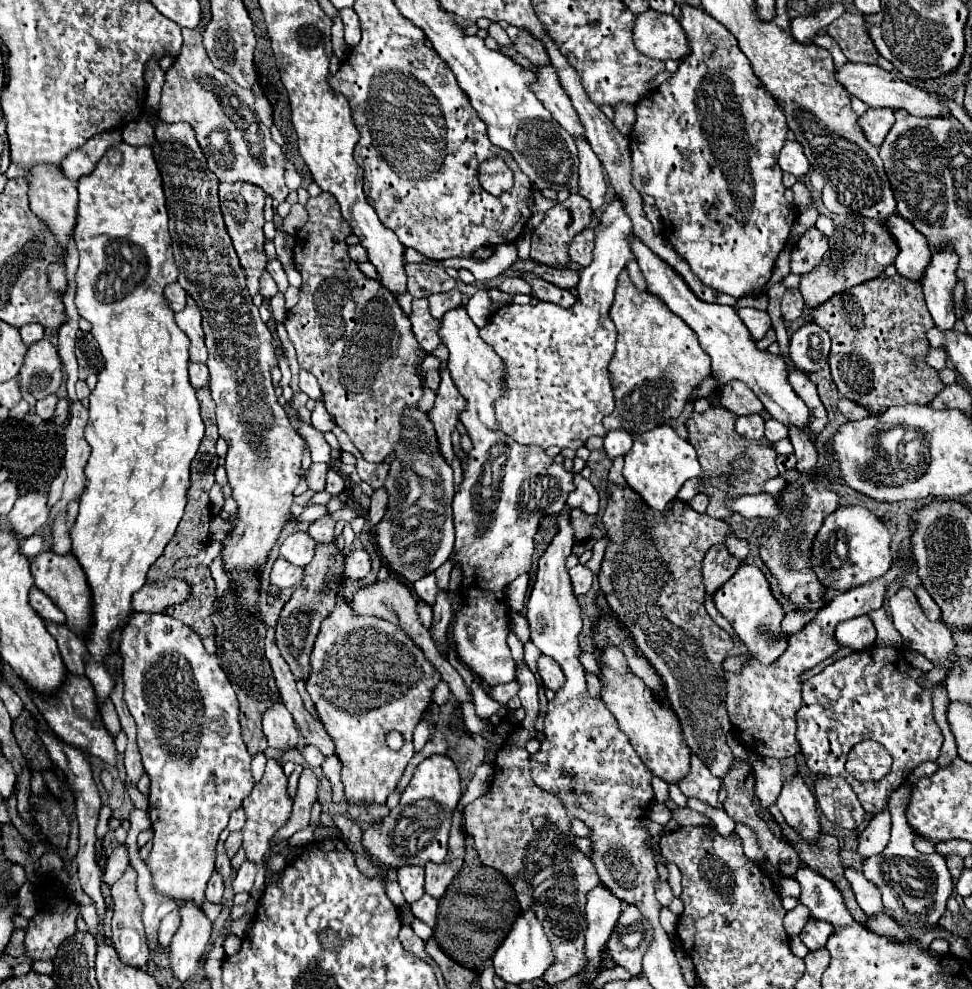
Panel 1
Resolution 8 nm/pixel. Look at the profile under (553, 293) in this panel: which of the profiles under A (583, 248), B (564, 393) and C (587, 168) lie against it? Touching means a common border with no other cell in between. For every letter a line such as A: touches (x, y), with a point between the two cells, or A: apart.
A: apart
B: touches (558, 304)
C: apart

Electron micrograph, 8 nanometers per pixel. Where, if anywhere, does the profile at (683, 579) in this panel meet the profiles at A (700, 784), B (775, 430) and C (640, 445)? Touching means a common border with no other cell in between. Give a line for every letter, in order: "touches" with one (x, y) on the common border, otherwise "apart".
A: touches (706, 766)
B: apart
C: touches (646, 503)

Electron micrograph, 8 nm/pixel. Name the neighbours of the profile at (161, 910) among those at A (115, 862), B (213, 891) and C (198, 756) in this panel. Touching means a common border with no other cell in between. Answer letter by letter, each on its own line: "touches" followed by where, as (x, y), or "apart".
A: touches (127, 854)
B: apart
C: touches (156, 889)

